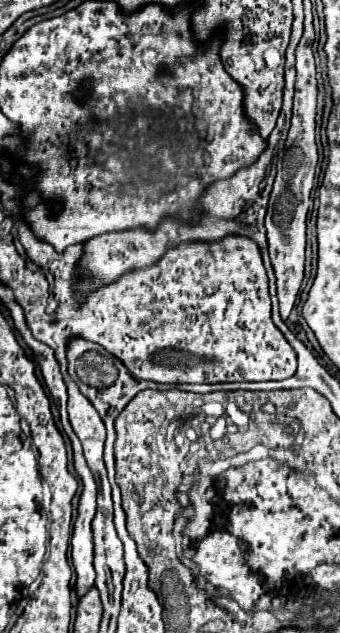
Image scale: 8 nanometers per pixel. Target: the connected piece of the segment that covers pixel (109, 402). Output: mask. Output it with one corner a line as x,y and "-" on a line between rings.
101,349
101,355
111,357
109,365
113,365
113,369
117,369
117,377
113,377
113,385
103,385
103,387
89,387
89,385
79,385
81,393
93,403
93,407
99,411
105,427
107,427
107,443
105,443
105,465
109,471
109,481
111,487
115,487
115,457
113,457
113,443
115,443
115,429
113,429
113,421
117,419
117,415
123,411
123,407
143,389
165,389
165,385
157,385
153,381
139,381
133,379
133,375
129,373
129,369
125,369
125,365
121,361
117,361
113,355
105,353

